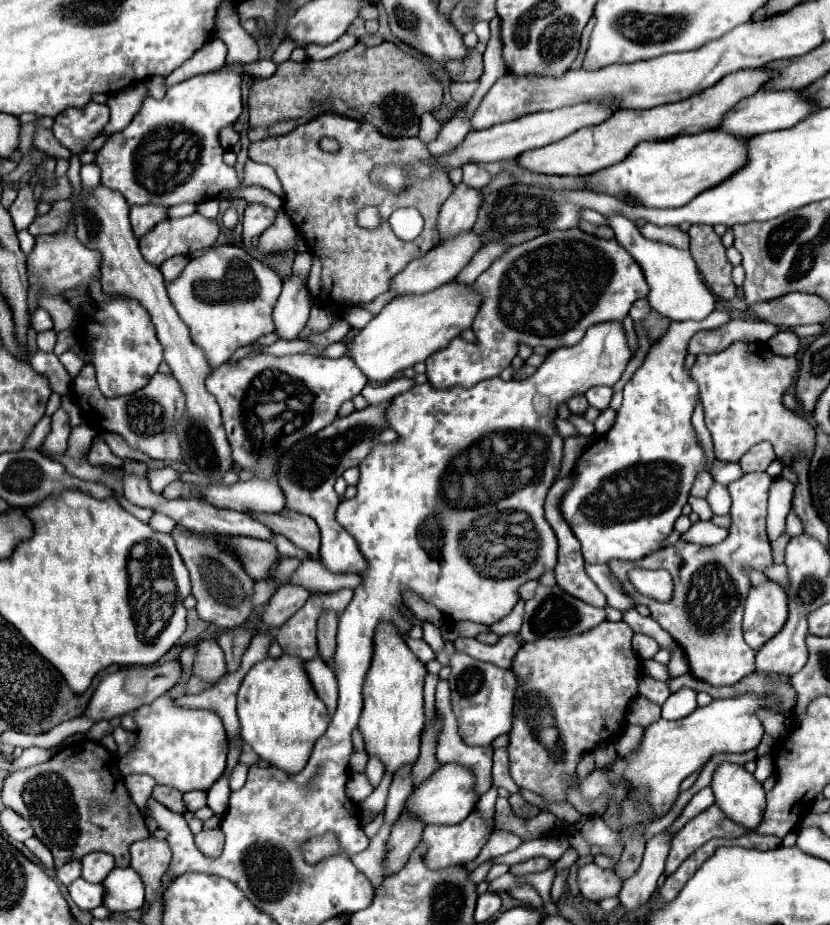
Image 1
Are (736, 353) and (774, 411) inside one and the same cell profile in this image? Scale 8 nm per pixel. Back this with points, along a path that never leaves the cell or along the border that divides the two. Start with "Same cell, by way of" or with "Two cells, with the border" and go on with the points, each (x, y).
Same cell, by way of (746, 384)

